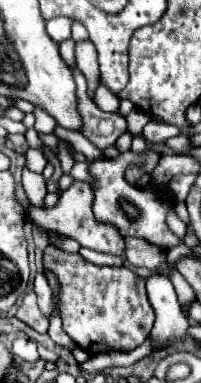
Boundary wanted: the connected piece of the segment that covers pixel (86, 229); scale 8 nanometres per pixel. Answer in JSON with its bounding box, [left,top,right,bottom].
[23,181,125,255]

